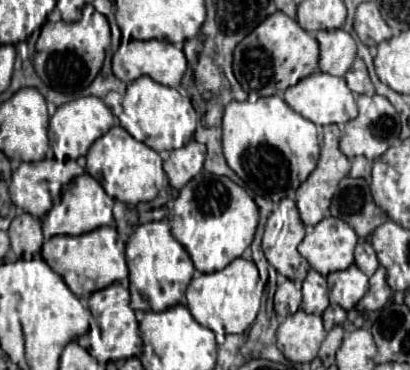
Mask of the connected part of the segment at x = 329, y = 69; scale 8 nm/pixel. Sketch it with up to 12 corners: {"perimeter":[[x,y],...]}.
{"perimeter":[[344,29],[318,31],[320,71],[344,75],[356,41]]}

